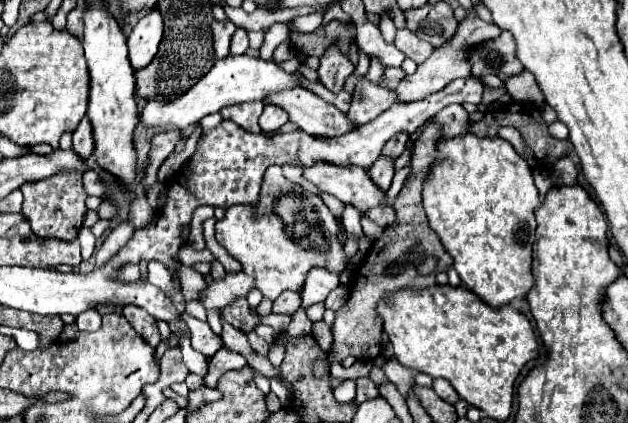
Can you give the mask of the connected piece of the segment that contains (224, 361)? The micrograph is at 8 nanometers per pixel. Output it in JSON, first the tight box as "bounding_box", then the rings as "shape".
{"bounding_box":[204,349,248,387],"shape":[[[220,349],[208,363],[208,375],[204,377],[206,387],[214,387],[214,383],[226,373],[228,369],[242,369],[248,361],[240,353],[232,353],[230,349]]]}

